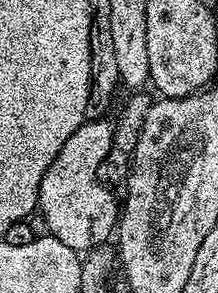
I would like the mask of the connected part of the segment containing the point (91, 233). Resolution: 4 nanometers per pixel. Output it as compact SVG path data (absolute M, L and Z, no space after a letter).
M85 120L83 125L62 143L62 151L50 163L40 184L39 216L44 216L47 232L58 243L77 251L96 249L108 236L113 236L118 225L118 201L111 188L98 176L98 167L112 146L111 120Z

